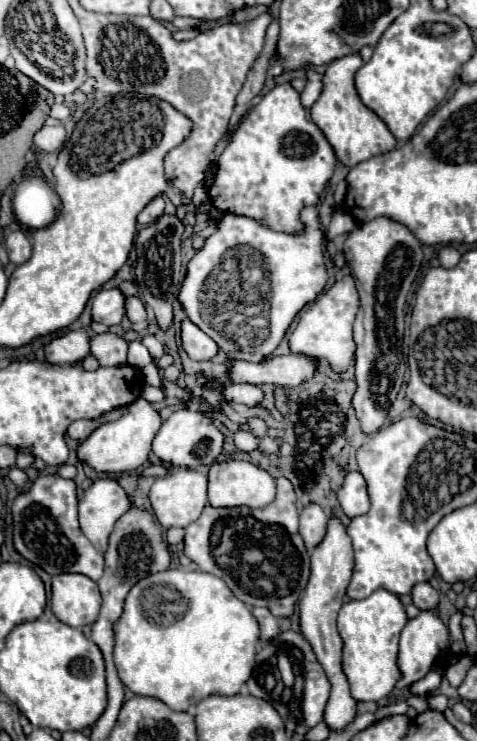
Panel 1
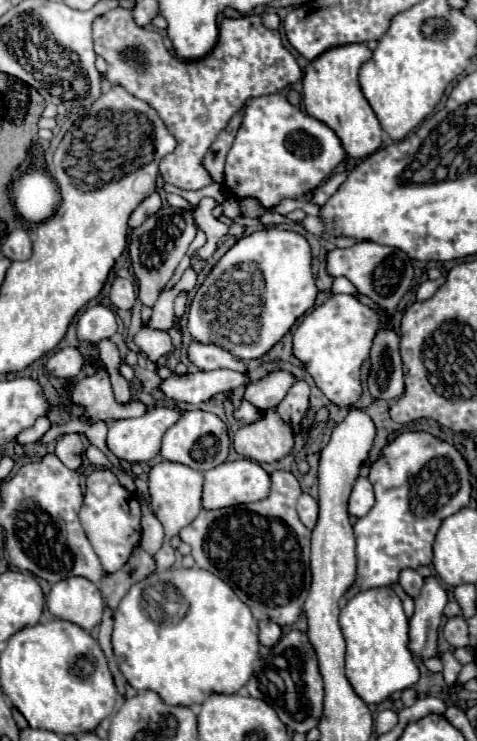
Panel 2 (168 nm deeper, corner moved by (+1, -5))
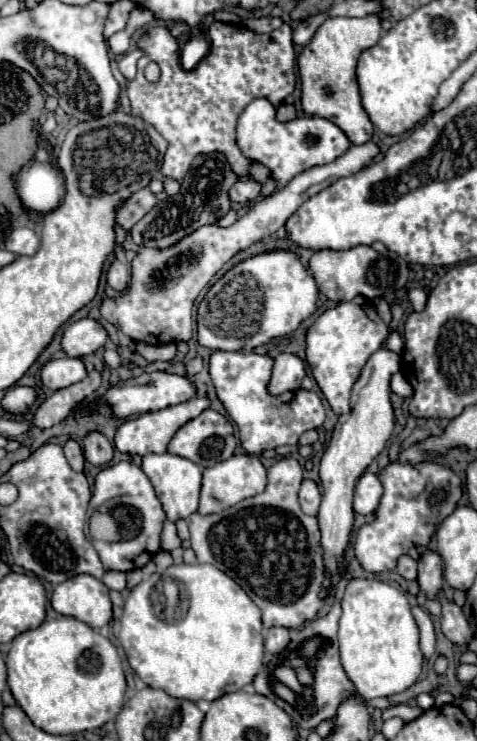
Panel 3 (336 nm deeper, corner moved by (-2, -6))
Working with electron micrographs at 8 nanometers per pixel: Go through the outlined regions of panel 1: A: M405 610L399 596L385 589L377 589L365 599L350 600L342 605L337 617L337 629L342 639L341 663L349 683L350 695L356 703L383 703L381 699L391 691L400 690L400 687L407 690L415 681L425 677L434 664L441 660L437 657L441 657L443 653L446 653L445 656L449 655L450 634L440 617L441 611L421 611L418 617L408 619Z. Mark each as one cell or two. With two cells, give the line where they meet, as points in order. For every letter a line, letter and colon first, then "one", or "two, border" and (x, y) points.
A: two, border (408, 619), (399, 634), (395, 662), (399, 673), (395, 683), (396, 688)

